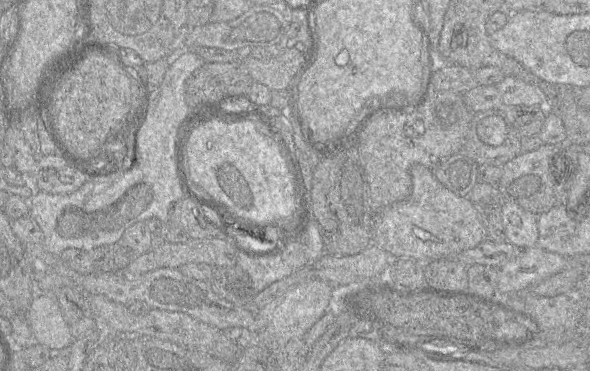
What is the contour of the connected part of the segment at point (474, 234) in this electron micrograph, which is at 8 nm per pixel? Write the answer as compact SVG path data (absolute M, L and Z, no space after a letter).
M413 165L411 177L411 195L374 214L374 244L386 251L392 259L413 259L423 264L437 259L456 257L462 251L474 248L485 240L479 208L468 197L461 197L447 189L437 180L433 168L425 165Z

